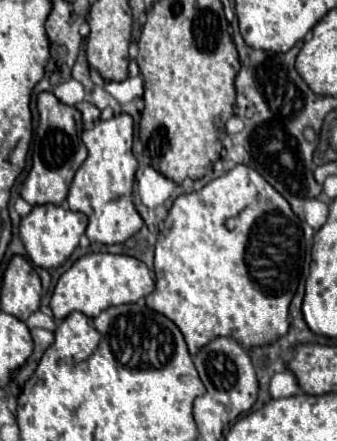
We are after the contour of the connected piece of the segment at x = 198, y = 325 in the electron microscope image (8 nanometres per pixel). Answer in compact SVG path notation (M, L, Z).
M239 164L199 192L183 194L173 202L155 245L155 290L145 302L177 324L191 356L219 336L233 338L245 350L267 346L289 330L289 304L299 286L303 248L303 228L287 200L259 172Z

